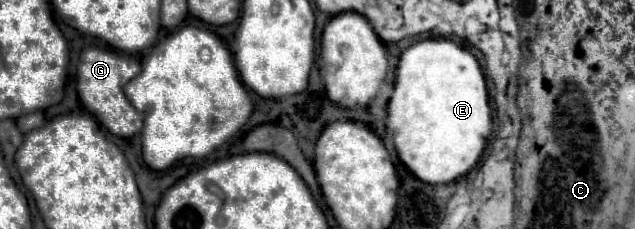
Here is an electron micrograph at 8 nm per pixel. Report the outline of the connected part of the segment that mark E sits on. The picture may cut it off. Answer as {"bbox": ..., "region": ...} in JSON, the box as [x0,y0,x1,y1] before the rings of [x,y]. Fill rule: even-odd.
{"bbox":[388,38,490,184],"region":[[[428,38],[406,48],[398,60],[388,128],[400,160],[428,184],[446,184],[468,174],[490,136],[490,106],[476,58],[446,38]]]}

